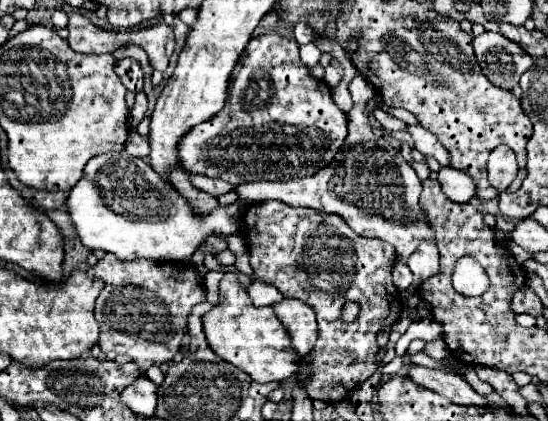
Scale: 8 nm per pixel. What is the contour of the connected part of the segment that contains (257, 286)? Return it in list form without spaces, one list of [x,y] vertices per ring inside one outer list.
[[[252,283],[248,287],[248,295],[250,295],[250,299],[252,299],[252,303],[256,307],[260,307],[260,305],[274,305],[274,303],[284,299],[282,293],[276,287],[270,287],[266,283]]]

